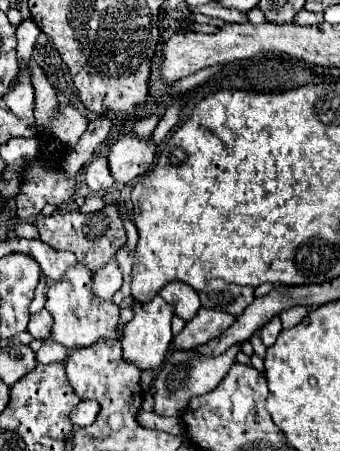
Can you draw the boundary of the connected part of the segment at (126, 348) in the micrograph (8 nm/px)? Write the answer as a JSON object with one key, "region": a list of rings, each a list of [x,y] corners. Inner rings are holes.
{"region":[[[158,295],[148,303],[136,303],[134,305],[134,319],[124,329],[124,339],[122,339],[124,359],[142,371],[160,367],[173,340],[172,313],[174,313],[174,307],[164,303],[164,299]],[[146,341],[150,341],[150,345]]]}

